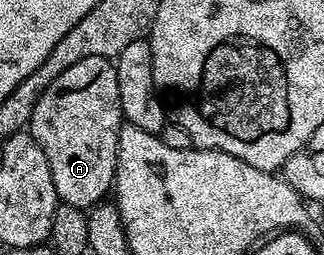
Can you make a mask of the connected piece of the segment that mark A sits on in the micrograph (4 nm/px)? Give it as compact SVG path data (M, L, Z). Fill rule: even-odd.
M100 56L81 58L74 66L69 66L61 78L54 80L41 94L31 115L29 134L45 150L49 158L49 170L53 174L53 186L62 203L90 210L104 203L103 196L112 191L115 182L115 167L119 153L119 131L124 126L121 110L121 94L117 90L117 70L111 60Z

